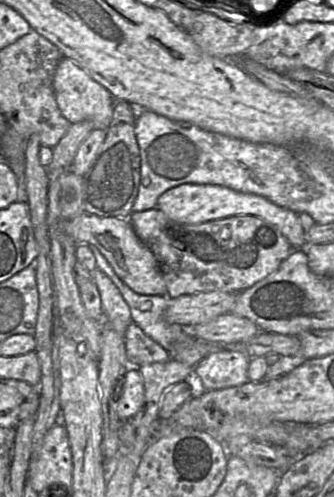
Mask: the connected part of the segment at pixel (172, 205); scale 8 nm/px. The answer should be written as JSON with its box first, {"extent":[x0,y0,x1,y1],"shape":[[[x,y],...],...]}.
{"extent":[156,184,307,249],"shape":[[[181,184],[160,195],[156,208],[171,220],[183,224],[200,224],[238,215],[256,216],[277,226],[294,249],[303,249],[307,246],[301,220],[296,212],[278,206],[265,197],[237,192],[224,186]]]}

